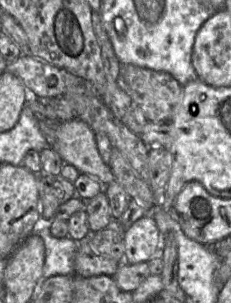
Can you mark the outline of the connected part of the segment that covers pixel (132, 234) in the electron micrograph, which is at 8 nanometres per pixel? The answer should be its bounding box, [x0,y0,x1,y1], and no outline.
[123,215,161,262]

